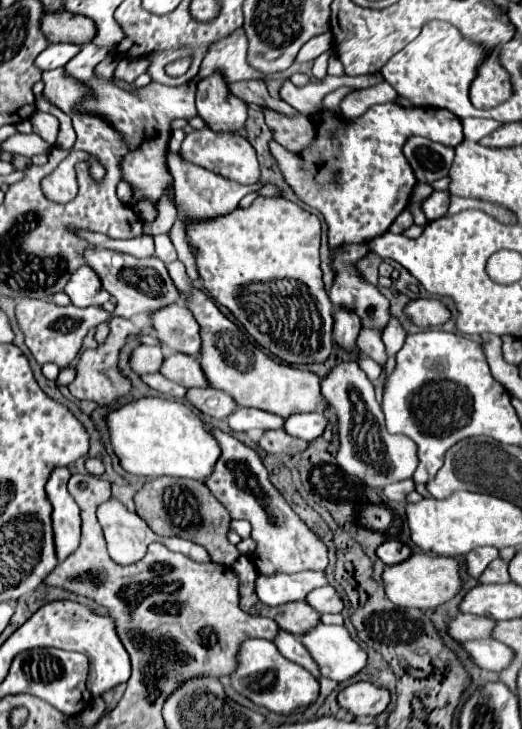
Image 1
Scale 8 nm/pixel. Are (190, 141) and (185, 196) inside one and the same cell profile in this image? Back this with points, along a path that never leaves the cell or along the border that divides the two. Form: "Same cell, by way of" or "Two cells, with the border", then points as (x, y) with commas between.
Two cells, with the border (179, 153), (186, 161), (189, 161), (189, 164), (209, 169), (212, 173), (221, 175), (236, 183), (250, 186), (260, 182)

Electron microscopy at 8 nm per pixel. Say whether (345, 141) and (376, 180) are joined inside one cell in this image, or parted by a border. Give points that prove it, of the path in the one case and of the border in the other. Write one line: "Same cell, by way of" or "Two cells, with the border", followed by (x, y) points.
Same cell, by way of (362, 158), (376, 179)

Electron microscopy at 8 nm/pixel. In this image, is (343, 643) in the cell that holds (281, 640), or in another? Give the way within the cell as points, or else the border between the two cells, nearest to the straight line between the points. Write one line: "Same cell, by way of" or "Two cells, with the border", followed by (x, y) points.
Two cells, with the border (300, 638), (301, 644), (304, 645), (304, 647), (308, 650), (309, 656), (312, 656), (312, 659), (316, 662), (317, 668), (319, 669), (321, 676)

